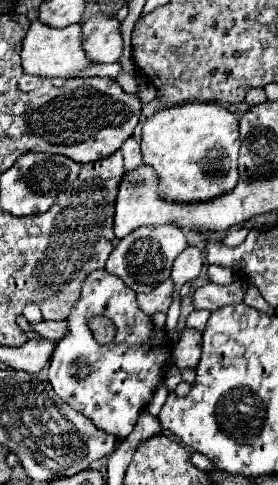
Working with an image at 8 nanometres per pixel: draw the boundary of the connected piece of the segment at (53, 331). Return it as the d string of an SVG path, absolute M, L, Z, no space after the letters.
M39 322L39 324L31 324L31 330L37 332L39 336L43 338L49 338L49 340L59 340L65 332L65 322Z

